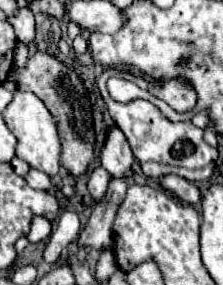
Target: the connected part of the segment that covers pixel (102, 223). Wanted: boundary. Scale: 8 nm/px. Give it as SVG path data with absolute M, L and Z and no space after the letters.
M112 178L108 186L108 194L102 200L102 204L94 206L92 216L88 218L88 224L80 232L80 244L92 246L96 250L108 250L112 242L112 222L116 218L116 210L120 202L124 200L124 194L128 190L128 180Z

